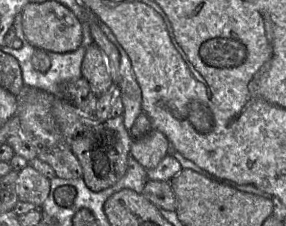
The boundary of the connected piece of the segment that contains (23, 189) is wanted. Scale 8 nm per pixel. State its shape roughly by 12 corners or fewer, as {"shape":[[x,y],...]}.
{"shape":[[29,164],[18,172],[16,194],[40,208],[50,179]]}

